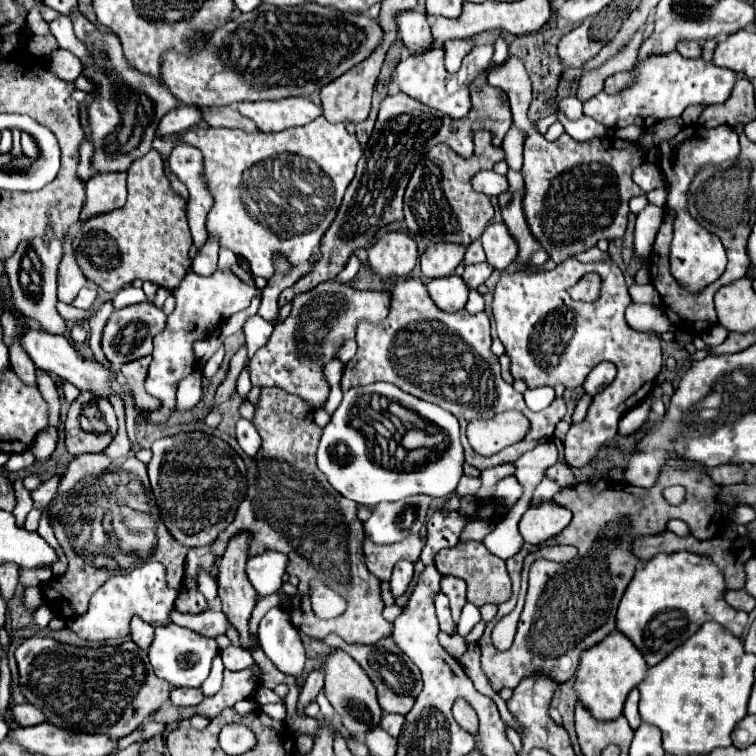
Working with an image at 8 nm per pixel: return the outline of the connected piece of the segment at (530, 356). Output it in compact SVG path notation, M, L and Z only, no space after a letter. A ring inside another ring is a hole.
M572 257L572 259L566 259L564 263L560 263L552 271L504 275L496 285L492 309L494 309L498 337L506 347L506 355L510 357L512 377L522 379L528 385L528 389L536 389L536 387L544 387L544 385L556 387L558 383L562 383L564 387L580 387L580 383L584 383L584 379L592 371L592 367L596 367L602 361L610 361L618 369L616 379L604 391L600 391L594 397L594 401L590 403L586 419L582 423L578 423L576 429L570 429L566 433L564 457L566 457L566 463L570 467L590 465L592 459L598 455L598 451L616 439L618 419L650 395L650 391L656 383L656 377L662 369L662 351L660 351L658 335L656 333L638 333L638 331L630 329L626 319L624 319L624 311L630 303L632 303L632 297L628 293L628 285L624 281L622 271L614 263L608 263L608 261L604 261L604 263L580 263L578 259ZM590 271L596 271L602 277L600 299L594 303L574 301L570 297L568 289L584 273L590 273Z

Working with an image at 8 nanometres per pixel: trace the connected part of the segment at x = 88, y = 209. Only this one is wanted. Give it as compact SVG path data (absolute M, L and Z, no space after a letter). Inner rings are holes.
M126 171L122 173L96 173L86 181L86 203L80 219L120 209L126 203Z

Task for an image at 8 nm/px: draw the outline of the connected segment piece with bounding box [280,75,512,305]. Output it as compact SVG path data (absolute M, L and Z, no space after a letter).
M480 75L470 85L470 93L472 93L470 115L466 119L452 119L452 121L448 115L438 113L402 93L388 95L382 101L380 113L376 119L376 127L374 127L372 137L362 153L362 159L358 161L356 175L354 175L350 187L346 189L346 195L336 213L336 219L332 221L332 225L328 227L328 231L322 237L320 259L312 263L310 271L304 277L300 277L292 287L288 287L280 293L280 305L290 303L290 299L294 295L298 295L302 291L310 291L310 287L318 285L320 281L334 279L346 267L348 257L356 249L374 243L376 233L380 229L384 229L390 223L404 221L404 215L402 215L404 189L410 181L410 175L412 175L416 163L424 157L424 153L430 147L444 143L444 145L452 147L458 155L468 159L468 157L472 157L472 135L478 129L490 131L494 145L502 143L504 135L508 133L508 129L512 125L512 113L510 113L506 93L498 87L488 85L486 75Z

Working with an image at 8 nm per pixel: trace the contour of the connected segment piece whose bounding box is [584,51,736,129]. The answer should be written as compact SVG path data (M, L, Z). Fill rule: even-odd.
M678 51L670 55L650 55L650 59L638 65L636 85L622 91L622 95L606 95L604 91L584 103L584 115L606 125L608 129L620 129L638 125L642 129L652 127L656 121L680 117L688 105L724 103L736 85L736 73L716 67L704 59L684 59Z

